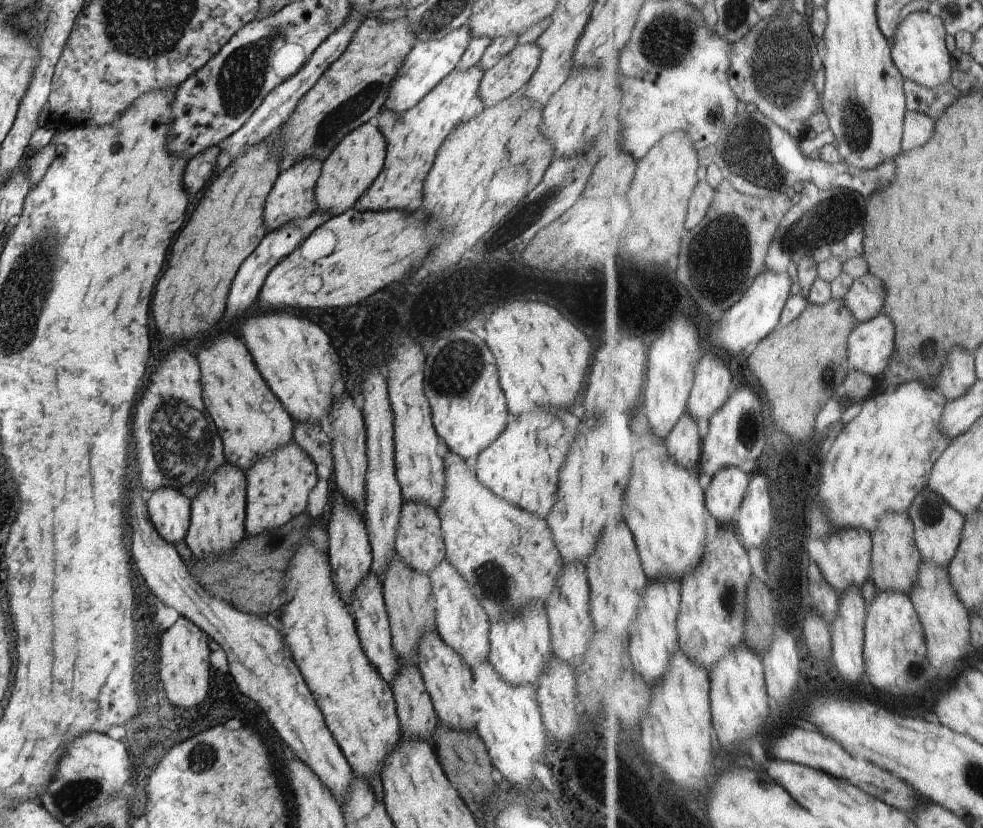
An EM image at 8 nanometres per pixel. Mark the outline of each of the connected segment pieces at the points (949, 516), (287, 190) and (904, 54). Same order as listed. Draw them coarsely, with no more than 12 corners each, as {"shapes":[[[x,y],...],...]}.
{"shapes":[[[930,485],[908,511],[926,561],[950,566],[967,515]],[[322,162],[279,174],[265,202],[267,232],[317,210]],[[935,9],[899,26],[893,55],[908,79],[942,86],[955,72]]]}

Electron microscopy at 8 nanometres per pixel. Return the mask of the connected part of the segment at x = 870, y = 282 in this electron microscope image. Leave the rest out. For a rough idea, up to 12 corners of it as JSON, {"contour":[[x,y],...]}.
{"contour":[[870,272],[845,301],[861,322],[882,314],[888,288]]}

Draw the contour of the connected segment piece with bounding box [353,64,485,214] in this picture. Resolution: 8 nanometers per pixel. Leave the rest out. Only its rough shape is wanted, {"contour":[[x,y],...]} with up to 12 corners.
{"contour":[[478,64],[454,69],[409,111],[383,109],[380,174],[360,212],[423,207],[440,145],[479,115]]}

